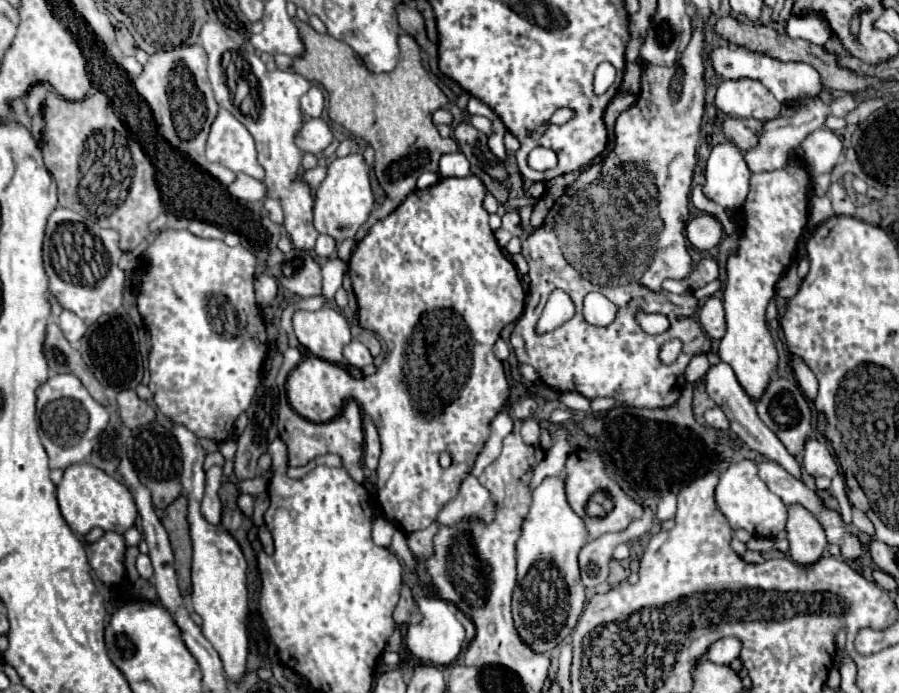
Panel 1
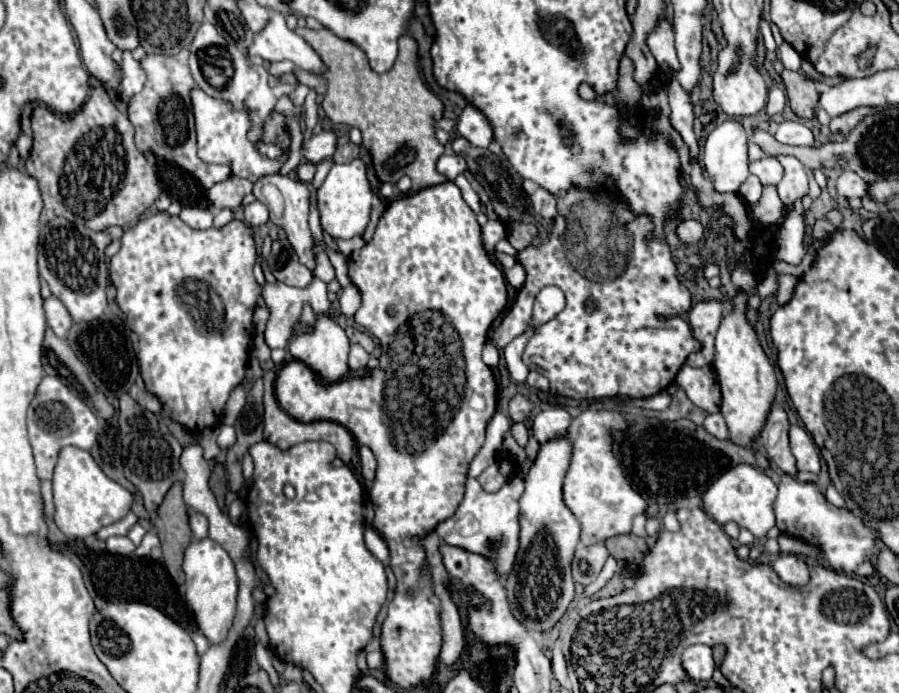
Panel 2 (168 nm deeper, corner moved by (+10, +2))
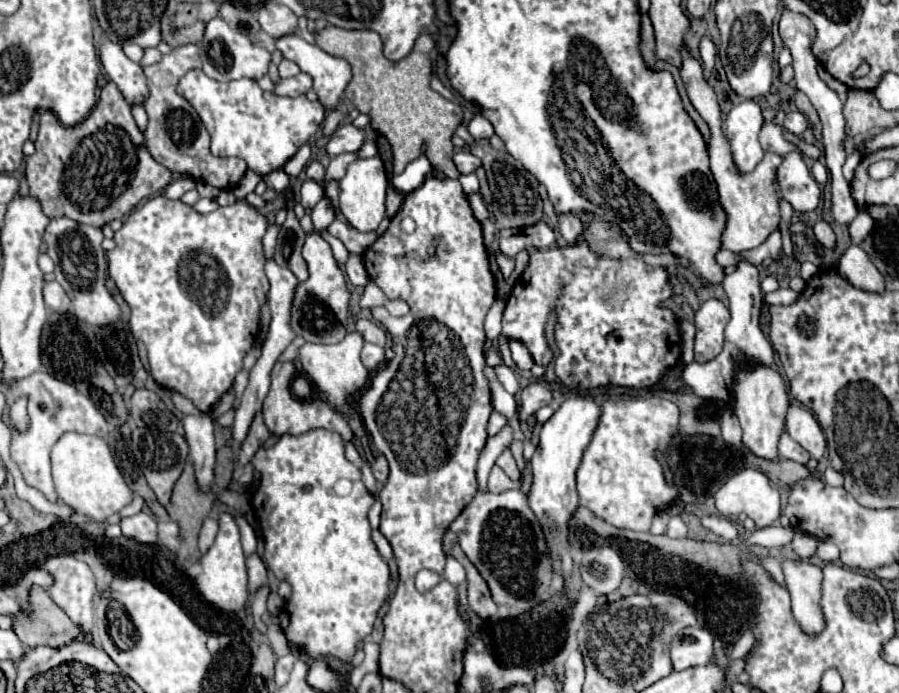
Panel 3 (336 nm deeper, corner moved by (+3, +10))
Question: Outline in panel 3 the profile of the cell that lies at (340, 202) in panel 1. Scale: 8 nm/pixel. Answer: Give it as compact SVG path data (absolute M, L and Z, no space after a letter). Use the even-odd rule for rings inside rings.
M379 156L355 160L347 166L345 176L339 180L339 212L359 232L371 232L385 216L385 190L389 186L388 175Z

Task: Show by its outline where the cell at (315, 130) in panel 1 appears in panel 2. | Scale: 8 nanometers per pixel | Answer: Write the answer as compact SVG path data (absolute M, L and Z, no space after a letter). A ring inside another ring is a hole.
M320 132L320 134L312 136L308 142L304 142L302 154L308 162L318 164L326 158L332 158L332 154L336 150L336 142L338 142L338 138L334 132Z

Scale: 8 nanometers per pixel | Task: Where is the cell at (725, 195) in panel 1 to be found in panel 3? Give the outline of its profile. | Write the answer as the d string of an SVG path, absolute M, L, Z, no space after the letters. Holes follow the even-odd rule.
M745 100L733 106L731 112L727 114L723 134L729 140L737 174L747 174L761 162L763 150L757 138L761 126L763 114L757 102L753 100Z

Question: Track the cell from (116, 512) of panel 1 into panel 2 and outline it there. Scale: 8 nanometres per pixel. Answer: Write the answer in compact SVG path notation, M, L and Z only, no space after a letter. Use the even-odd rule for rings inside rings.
M64 446L58 454L58 462L54 468L54 522L56 526L68 536L68 538L88 538L94 536L100 528L118 522L124 518L132 506L132 494L110 480L92 454L88 450L76 448L76 446Z

